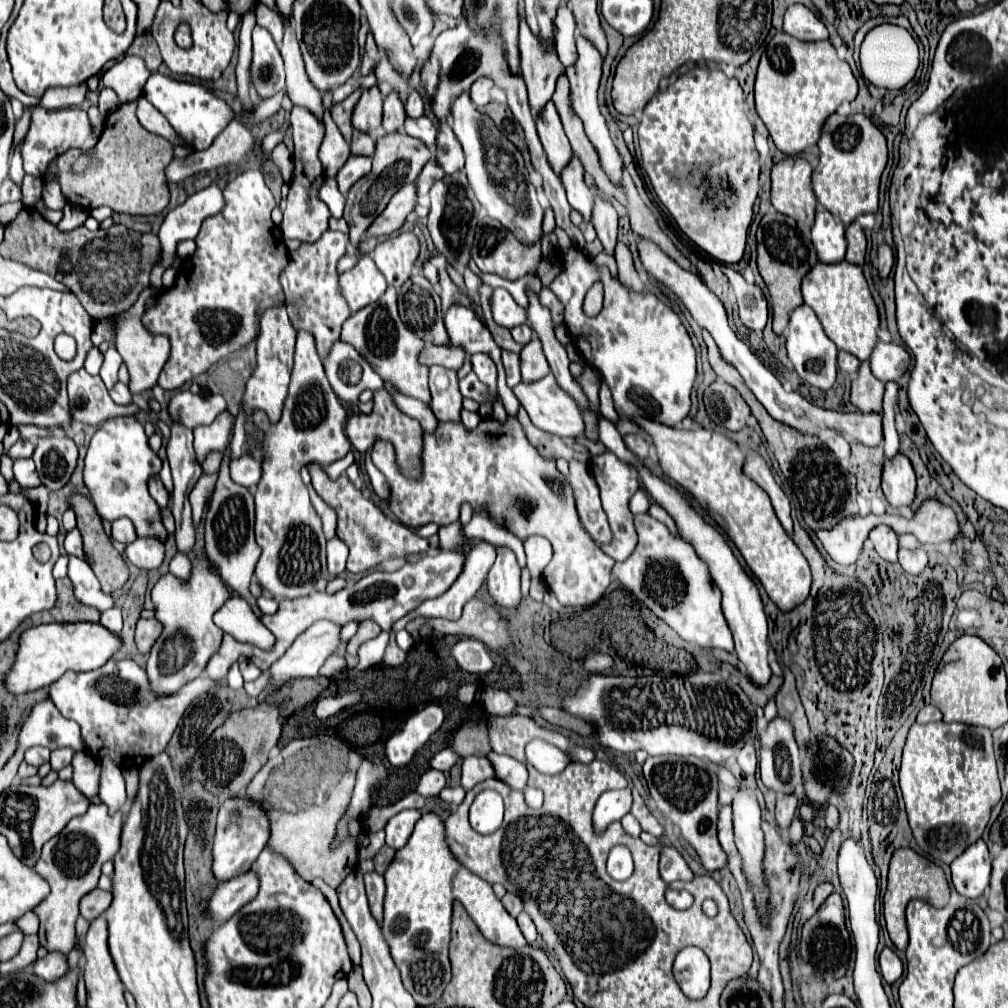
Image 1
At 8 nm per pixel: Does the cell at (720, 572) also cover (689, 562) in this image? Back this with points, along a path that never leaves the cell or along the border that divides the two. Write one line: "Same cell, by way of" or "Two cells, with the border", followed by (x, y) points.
Two cells, with the border (678, 536), (693, 546), (695, 553), (701, 558), (701, 561), (705, 562), (713, 583), (721, 590), (722, 612), (733, 636), (734, 651)

